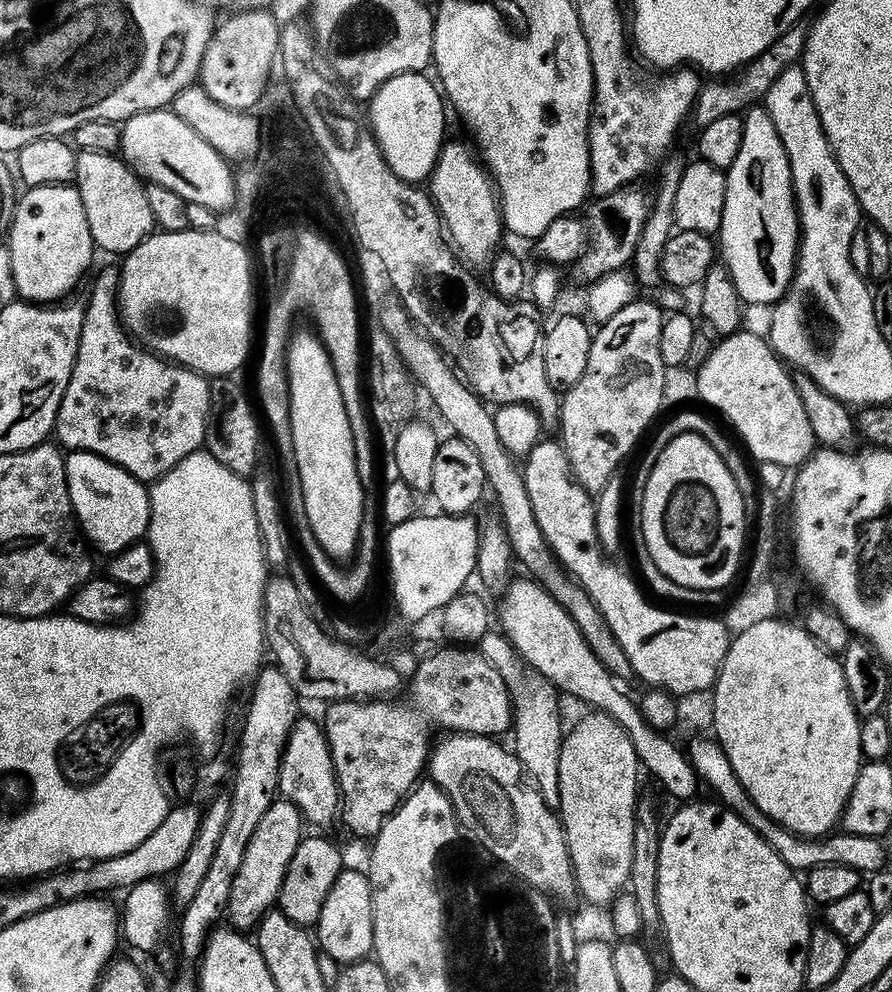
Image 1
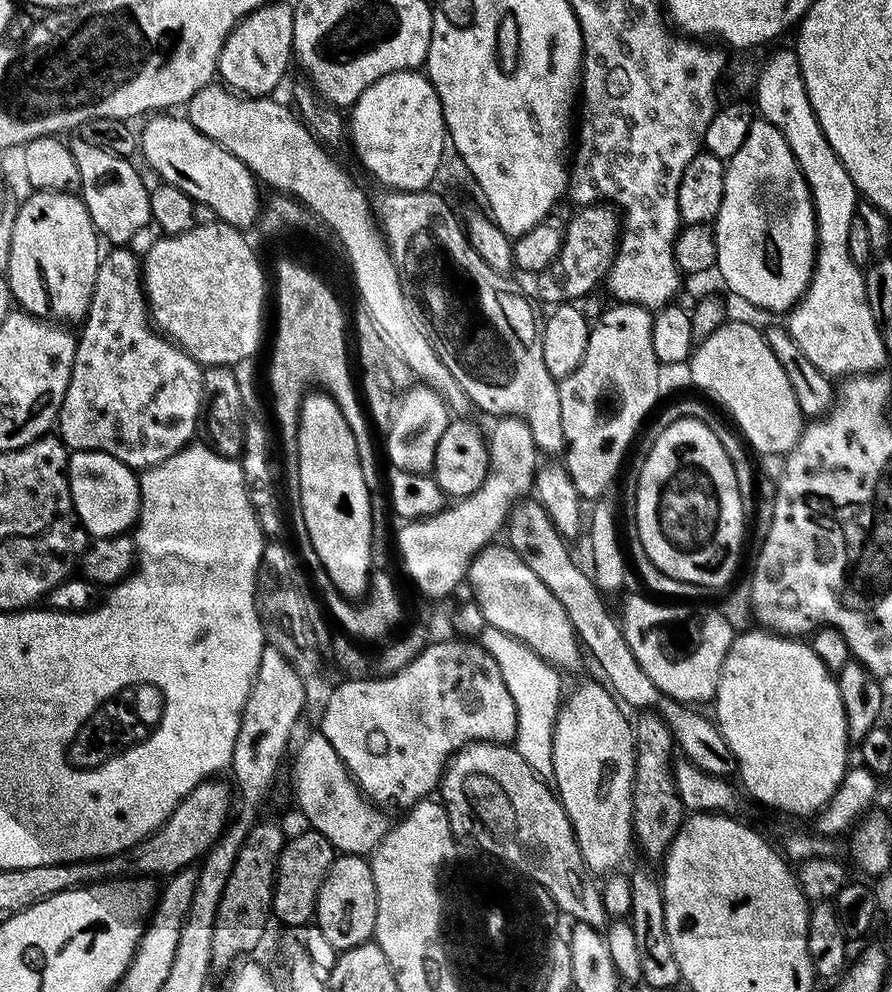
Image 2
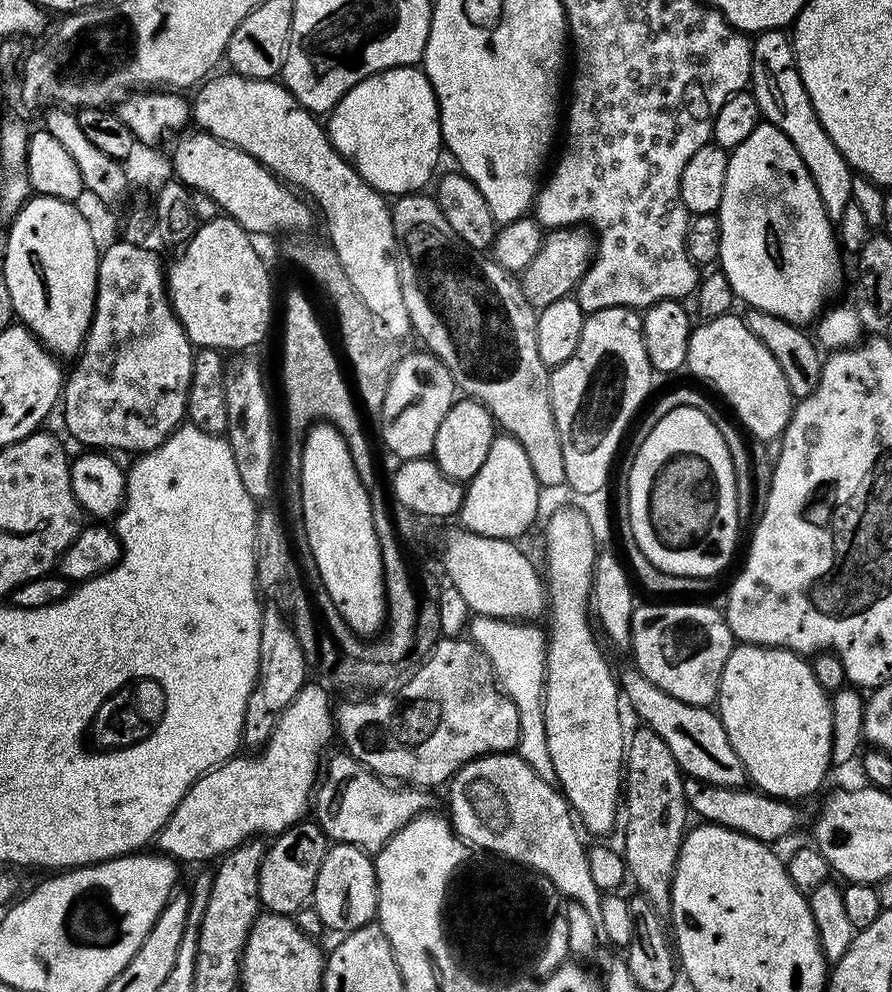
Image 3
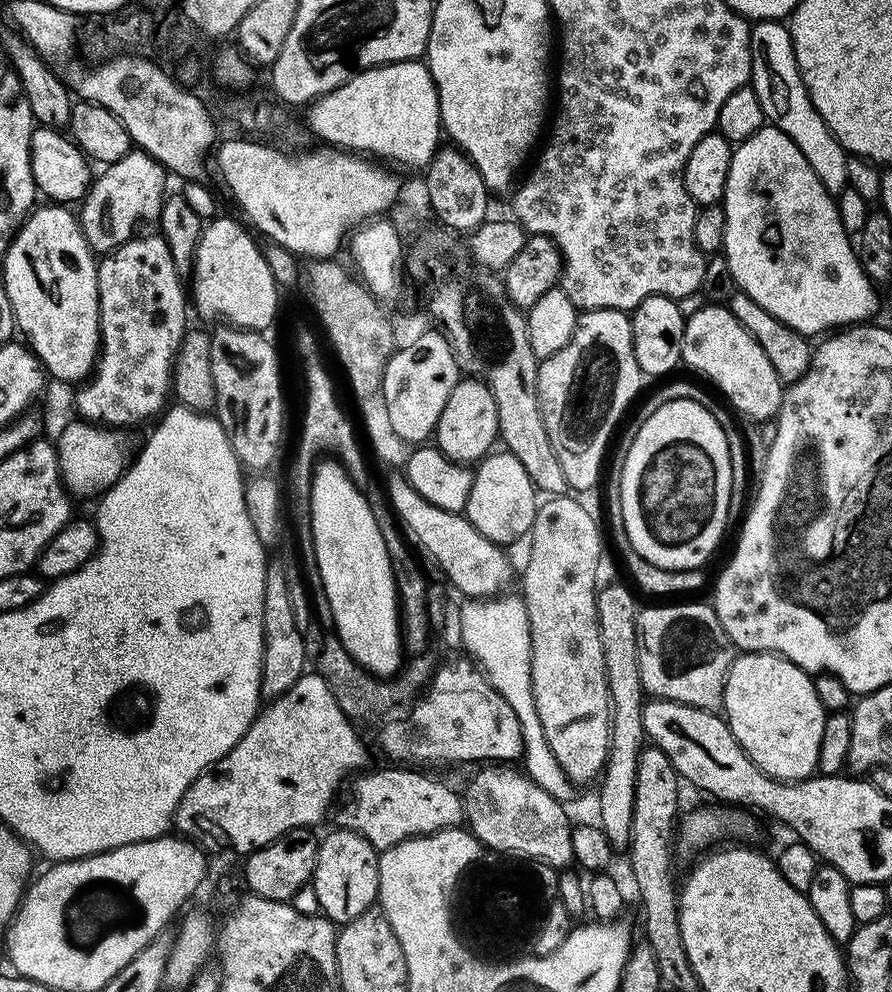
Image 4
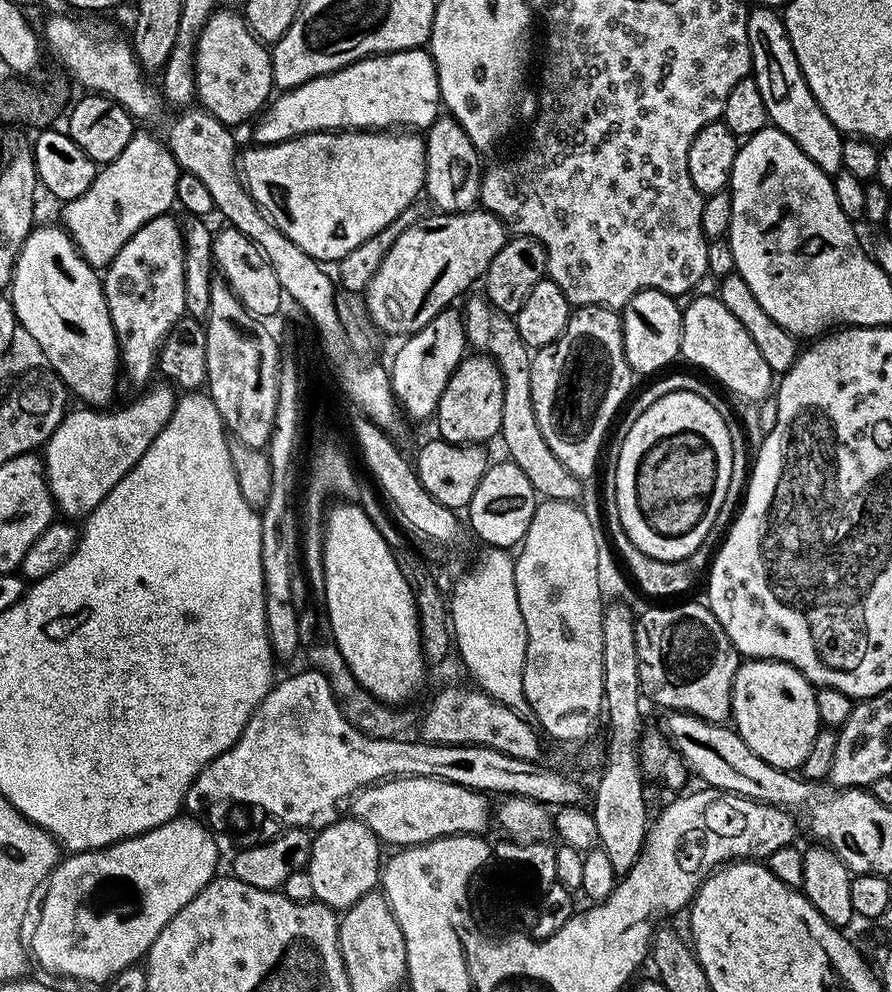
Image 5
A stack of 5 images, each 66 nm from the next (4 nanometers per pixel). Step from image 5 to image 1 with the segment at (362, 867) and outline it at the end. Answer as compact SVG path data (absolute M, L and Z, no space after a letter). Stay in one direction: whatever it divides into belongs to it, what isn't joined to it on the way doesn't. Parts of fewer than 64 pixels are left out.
M348 866L338 874L338 878L334 878L334 886L330 886L330 894L326 894L322 914L314 925L314 936L318 941L319 951L329 961L341 966L355 964L373 951L372 887L363 871L355 872L352 866Z

